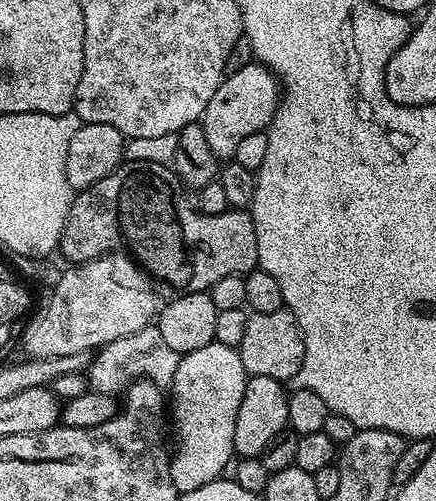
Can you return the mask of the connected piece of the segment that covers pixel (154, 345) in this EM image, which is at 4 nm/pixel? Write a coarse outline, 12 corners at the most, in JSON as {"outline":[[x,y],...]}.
{"outline":[[156,325],[92,355],[89,389],[117,396],[140,378],[169,388],[181,355]]}

